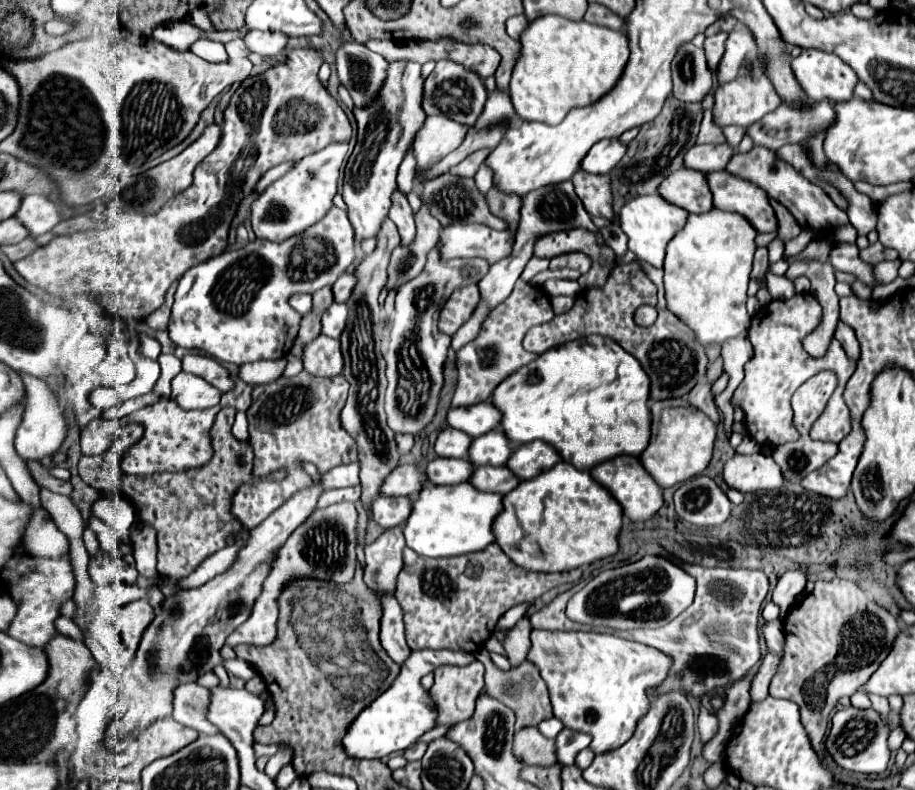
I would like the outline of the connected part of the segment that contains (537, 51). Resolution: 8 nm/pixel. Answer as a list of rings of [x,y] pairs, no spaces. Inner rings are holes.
[[[538,17],[520,35],[520,57],[514,65],[510,79],[510,99],[514,111],[524,121],[540,121],[546,125],[558,125],[572,107],[586,107],[598,97],[606,95],[618,81],[628,57],[628,39],[622,31],[592,25],[586,21],[566,21],[564,17]]]

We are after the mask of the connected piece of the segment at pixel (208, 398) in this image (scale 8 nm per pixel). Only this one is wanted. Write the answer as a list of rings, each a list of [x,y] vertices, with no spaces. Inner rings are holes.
[[[178,373],[172,379],[172,399],[182,409],[208,409],[220,402],[222,393],[192,373]]]

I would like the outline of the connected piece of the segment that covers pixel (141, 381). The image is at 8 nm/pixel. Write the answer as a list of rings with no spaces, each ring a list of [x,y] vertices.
[[[134,353],[134,363],[136,363],[136,377],[134,377],[134,397],[146,395],[152,391],[158,375],[160,375],[160,365],[154,359],[144,357],[142,353]]]

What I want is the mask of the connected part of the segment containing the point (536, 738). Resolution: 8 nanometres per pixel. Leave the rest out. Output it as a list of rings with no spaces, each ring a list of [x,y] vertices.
[[[522,727],[514,735],[514,751],[526,761],[526,765],[552,765],[556,763],[554,741],[538,733],[536,727]]]

